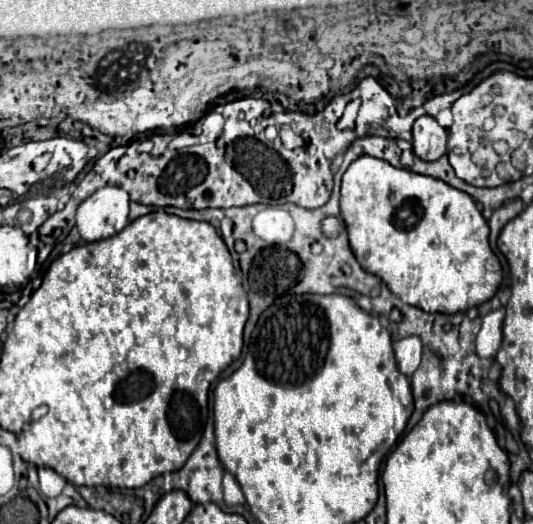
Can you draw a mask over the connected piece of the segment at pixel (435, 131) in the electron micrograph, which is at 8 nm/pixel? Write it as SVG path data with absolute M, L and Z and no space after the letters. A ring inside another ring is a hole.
M422 115L412 129L412 145L420 159L436 161L446 153L446 129L442 129L434 117Z

